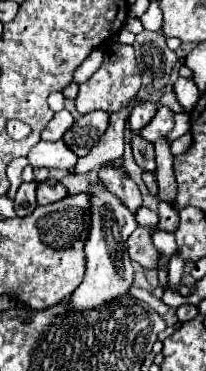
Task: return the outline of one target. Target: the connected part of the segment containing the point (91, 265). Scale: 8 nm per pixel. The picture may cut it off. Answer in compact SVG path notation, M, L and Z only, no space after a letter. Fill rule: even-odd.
M98 181L96 185L90 185L90 233L86 239L86 275L82 285L74 291L70 297L70 307L76 311L94 309L110 299L120 297L126 293L134 281L134 269L130 263L130 257L126 255L126 239L130 233L138 227L134 213L118 201L116 195L110 195L106 191L104 183Z

